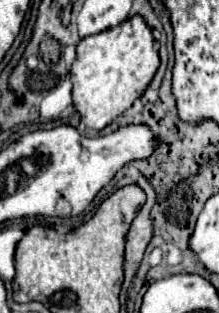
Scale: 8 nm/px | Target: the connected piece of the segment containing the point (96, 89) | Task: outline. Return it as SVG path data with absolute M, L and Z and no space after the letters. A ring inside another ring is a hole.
M133 16L107 32L83 38L77 44L77 56L69 70L73 82L73 106L79 112L81 122L87 128L103 130L145 92L157 68L159 52L151 28L141 16Z

